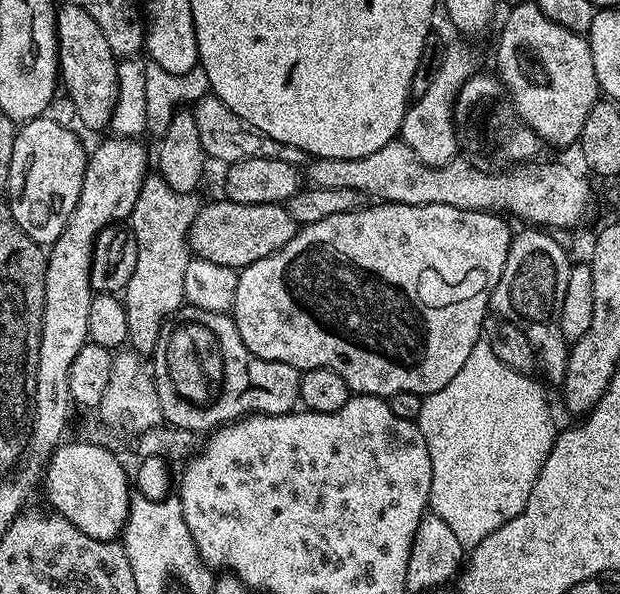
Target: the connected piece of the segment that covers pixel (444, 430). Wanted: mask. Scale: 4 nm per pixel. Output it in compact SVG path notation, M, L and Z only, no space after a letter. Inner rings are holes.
M480 341L473 345L473 353L469 353L457 377L453 377L445 389L423 396L417 422L433 465L429 507L453 529L465 549L473 549L485 541L489 533L501 529L501 525L513 521L513 517L525 509L525 501L529 501L529 493L533 493L533 485L555 444L557 426L547 395L542 385L530 378L533 378L530 374L505 365L486 341Z

